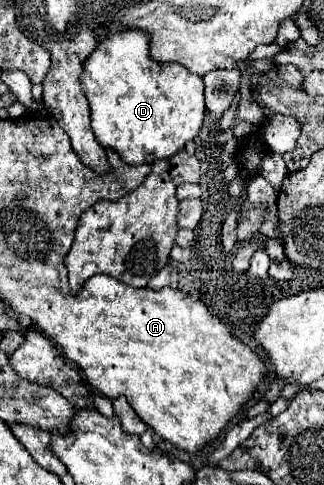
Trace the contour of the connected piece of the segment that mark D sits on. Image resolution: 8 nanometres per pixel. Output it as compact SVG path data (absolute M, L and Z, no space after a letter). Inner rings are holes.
M124 29L108 35L84 61L80 75L98 143L118 151L128 165L152 163L178 153L202 129L206 111L202 77L182 65L154 61L148 47L146 31Z

